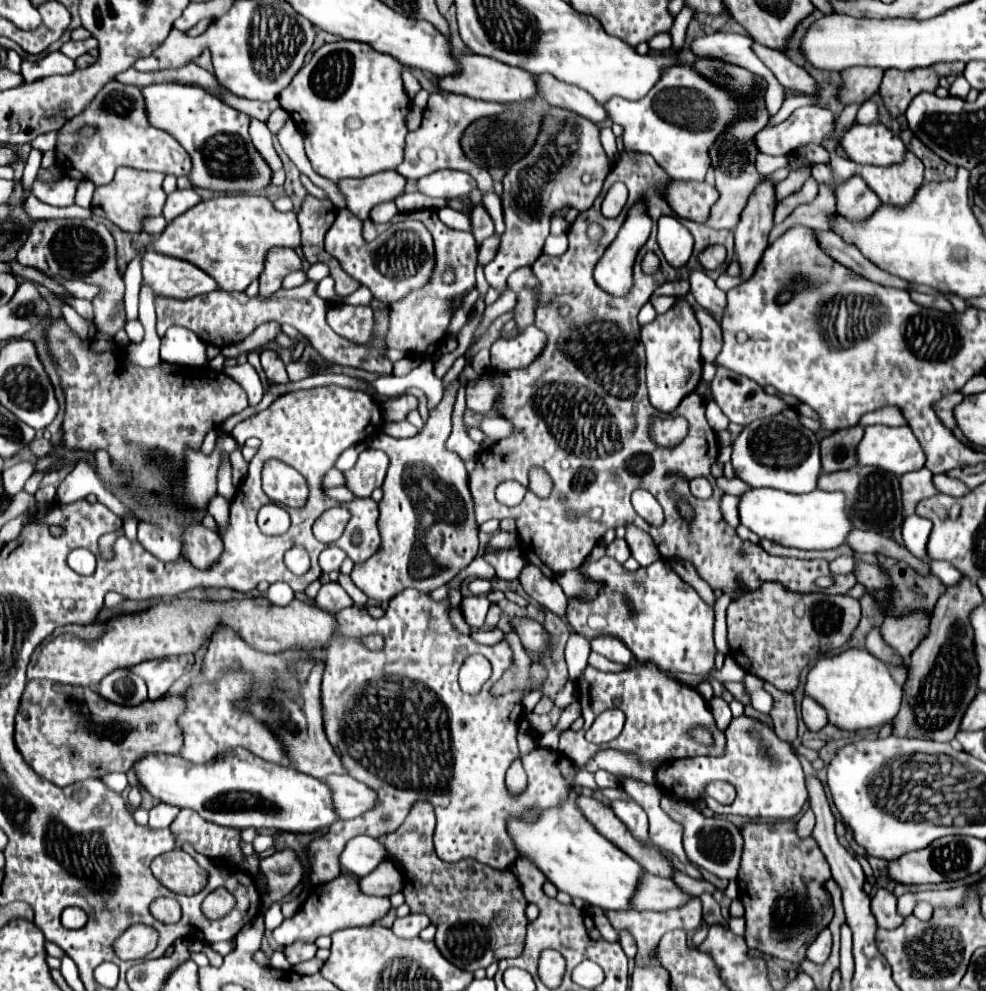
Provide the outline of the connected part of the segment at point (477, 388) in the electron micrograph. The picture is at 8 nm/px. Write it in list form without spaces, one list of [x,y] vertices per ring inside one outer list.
[[[481,376],[479,382],[467,384],[467,408],[471,408],[477,414],[487,414],[495,406],[495,398],[499,394],[499,388],[493,386],[489,376]]]

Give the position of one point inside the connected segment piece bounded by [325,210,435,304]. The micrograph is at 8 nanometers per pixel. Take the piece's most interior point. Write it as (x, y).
(388, 281)

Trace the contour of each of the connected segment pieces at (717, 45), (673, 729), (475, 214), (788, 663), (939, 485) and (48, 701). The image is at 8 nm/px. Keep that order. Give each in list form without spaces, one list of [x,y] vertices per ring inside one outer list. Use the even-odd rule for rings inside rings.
[[[715,32],[709,36],[695,38],[691,42],[691,52],[695,54],[695,58],[719,58],[727,64],[747,68],[749,72],[765,78],[771,92],[771,70],[755,56],[751,44],[753,40],[749,36],[735,32]]]
[[[633,658],[629,668],[623,672],[617,672],[617,674],[615,672],[601,672],[593,666],[587,666],[577,682],[577,700],[583,708],[583,720],[585,720],[583,728],[577,732],[573,732],[569,728],[559,734],[559,752],[577,766],[585,766],[591,760],[591,756],[597,754],[601,748],[611,748],[611,750],[619,750],[625,754],[635,754],[641,760],[644,768],[652,768],[652,764],[656,760],[669,761],[671,759],[723,756],[725,754],[725,732],[721,732],[717,728],[703,696],[697,690],[693,690],[691,686],[669,678],[653,662],[639,662]],[[607,708],[623,710],[623,714],[627,718],[625,728],[615,740],[611,740],[603,746],[595,746],[595,744],[587,742],[585,734],[589,730],[589,726],[593,724],[593,720]],[[693,724],[711,726],[711,732],[715,738],[713,748],[701,746],[687,736],[687,728]]]
[[[477,204],[477,206],[471,210],[469,216],[471,216],[471,226],[473,226],[471,234],[475,236],[477,246],[481,246],[481,242],[483,242],[485,238],[489,238],[489,236],[495,234],[495,230],[493,230],[493,220],[491,220],[491,216],[487,214],[487,210],[483,210],[481,204]]]
[[[765,582],[755,592],[749,592],[747,596],[741,596],[739,600],[729,604],[729,608],[727,608],[727,632],[729,632],[727,638],[729,638],[729,646],[731,646],[729,654],[735,658],[735,662],[745,672],[759,676],[765,682],[771,682],[779,690],[793,692],[797,688],[799,674],[809,664],[809,660],[813,660],[815,656],[831,654],[831,652],[839,650],[849,640],[851,632],[857,628],[859,616],[861,616],[859,600],[855,600],[855,598],[851,598],[847,594],[843,594],[843,596],[831,596],[831,594],[823,596],[821,592],[799,594],[799,592],[787,590],[779,582]],[[799,600],[809,604],[805,608],[813,608],[813,606],[821,608],[823,604],[825,606],[829,604],[829,610],[797,610]]]
[[[935,474],[933,476],[933,486],[937,488],[939,494],[947,494],[947,496],[965,496],[969,492],[969,488],[953,478],[947,478],[945,474]]]
[[[29,680],[15,716],[15,744],[39,776],[57,786],[71,786],[109,772],[129,772],[133,762],[147,752],[177,754],[183,748],[179,716],[185,706],[183,692],[129,708],[105,700],[87,686]]]

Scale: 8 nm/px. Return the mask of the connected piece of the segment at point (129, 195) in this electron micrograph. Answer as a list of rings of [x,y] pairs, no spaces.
[[[119,168],[115,172],[115,178],[109,184],[95,188],[93,204],[91,204],[91,208],[95,210],[93,214],[99,216],[99,218],[111,220],[121,230],[139,232],[141,230],[141,220],[145,216],[161,216],[161,210],[163,210],[163,204],[165,204],[165,192],[161,190],[163,178],[165,176],[161,172]]]

